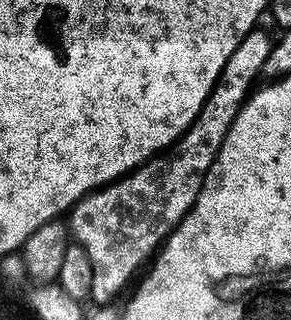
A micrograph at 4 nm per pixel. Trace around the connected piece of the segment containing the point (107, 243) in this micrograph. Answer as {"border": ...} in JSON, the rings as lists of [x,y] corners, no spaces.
{"border":[[[254,29],[244,38],[244,41],[238,45],[238,49],[234,49],[230,61],[226,61],[224,71],[220,74],[218,84],[220,119],[212,119],[209,123],[201,122],[195,130],[185,135],[182,142],[167,156],[169,159],[161,167],[156,167],[153,171],[145,170],[143,173],[133,173],[111,189],[105,190],[103,192],[104,199],[96,199],[100,197],[81,199],[72,208],[70,212],[72,235],[80,242],[81,248],[79,247],[79,250],[87,256],[93,267],[92,296],[95,302],[110,302],[147,263],[149,266],[153,262],[154,256],[164,246],[164,242],[168,240],[168,236],[187,219],[189,211],[198,201],[202,185],[211,172],[212,166],[216,163],[216,158],[220,156],[222,141],[226,141],[226,133],[230,129],[230,125],[234,125],[238,113],[257,86],[256,78],[265,74],[264,62],[271,55],[274,39],[260,30]]]}

